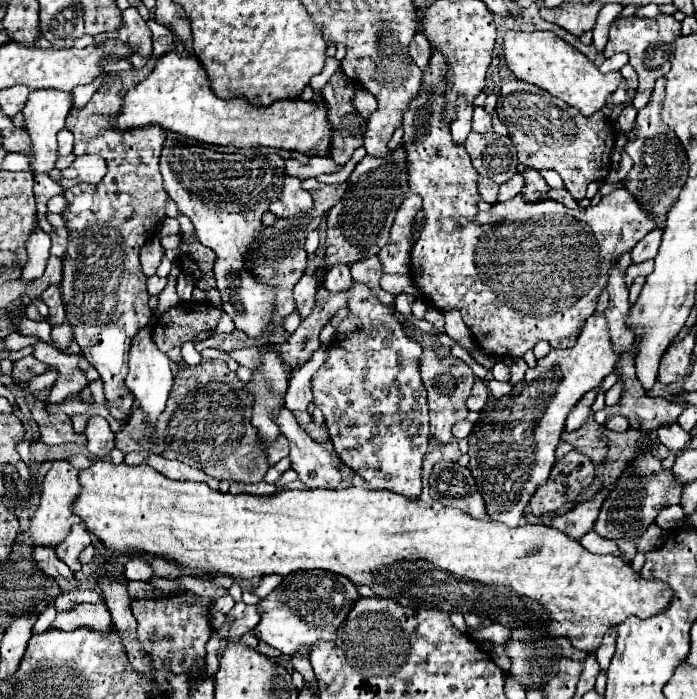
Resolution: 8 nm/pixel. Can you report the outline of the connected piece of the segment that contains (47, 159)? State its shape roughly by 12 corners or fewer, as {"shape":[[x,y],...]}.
{"shape":[[32,91],[22,111],[30,171],[54,169],[72,95]]}

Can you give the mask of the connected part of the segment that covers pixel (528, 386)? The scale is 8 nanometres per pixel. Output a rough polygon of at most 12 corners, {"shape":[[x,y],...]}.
{"shape":[[604,315],[486,403],[468,467],[520,525],[566,415],[614,371]]}

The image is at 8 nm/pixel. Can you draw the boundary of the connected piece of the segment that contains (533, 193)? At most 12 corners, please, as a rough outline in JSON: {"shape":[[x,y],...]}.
{"shape":[[540,171],[522,173],[526,187],[522,197],[538,201],[548,197],[548,183]]}

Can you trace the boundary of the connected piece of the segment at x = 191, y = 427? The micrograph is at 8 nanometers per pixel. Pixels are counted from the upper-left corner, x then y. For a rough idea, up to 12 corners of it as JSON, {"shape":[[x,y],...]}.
{"shape":[[222,359],[180,369],[154,453],[262,481],[254,405]]}

